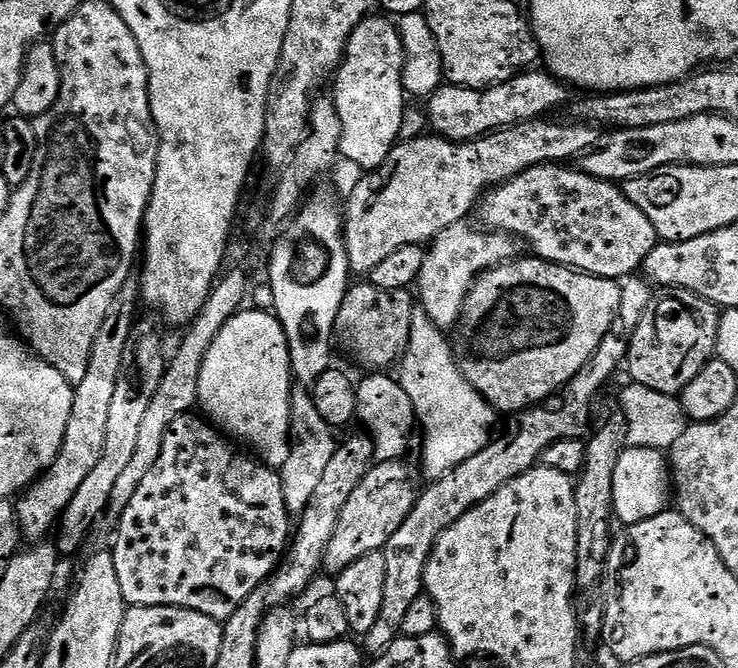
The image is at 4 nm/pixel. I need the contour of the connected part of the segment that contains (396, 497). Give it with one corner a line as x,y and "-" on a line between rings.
403,459
373,463
362,478
358,490
350,494
350,502
346,502
346,506
342,506
342,514
338,514
334,538
330,538
330,546
326,546
325,573
338,574
346,570
350,562
358,562
358,558
366,554
383,550
386,542
390,542
390,534
394,534
394,530
406,522
410,510
416,504
418,487
412,481
411,470
404,463

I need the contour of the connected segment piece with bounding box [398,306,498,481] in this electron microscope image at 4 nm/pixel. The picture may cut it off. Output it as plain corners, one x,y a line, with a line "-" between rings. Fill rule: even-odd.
413,307
410,318
410,342
404,351
403,360
398,365
399,371
401,370
398,372
400,385
402,390
406,390
406,394
410,396
417,427
419,431
422,430
422,468
428,475
429,481
437,480
439,476
446,475
451,468
461,464
466,458
478,454
478,450
482,450
488,444
497,427
495,424
498,419
496,409
491,404
487,404
483,396
476,393
474,386
470,386
470,382
466,382
456,362
453,345
449,337
447,340
444,336
447,336
445,329
437,326
430,318
430,314
426,314
424,308

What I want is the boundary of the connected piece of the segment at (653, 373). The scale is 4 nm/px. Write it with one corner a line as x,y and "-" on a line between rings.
670,288
661,291
655,297
654,303
646,306
638,326
630,333
626,372
628,368
629,374
632,375
631,383
641,384
650,390
658,390
667,396
679,394
692,381
694,374
698,374
698,370
702,370
702,366
706,366
708,361
716,356
720,313
721,309
715,304
690,290

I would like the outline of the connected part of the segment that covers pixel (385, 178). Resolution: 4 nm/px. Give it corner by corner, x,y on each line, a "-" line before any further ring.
556,118
527,120
509,128
499,128
497,132
489,132
487,136
479,136
476,140
457,142
446,140
435,134
418,136
414,140
397,143
392,153
382,162
380,168
371,169
352,188
348,196
348,204
343,205
344,245
348,255
348,267
353,273
370,274
378,262
383,262
394,250
402,246
418,244
427,245
436,239
442,230
467,221
484,193
495,188
497,184
505,184
518,174
530,170
539,164
558,164
579,161
597,147
602,140
601,129
595,124
567,122
563,124

